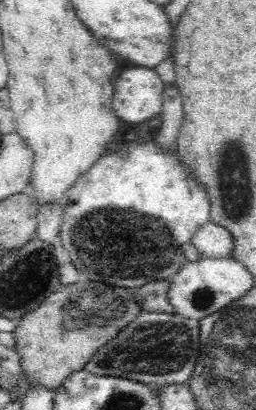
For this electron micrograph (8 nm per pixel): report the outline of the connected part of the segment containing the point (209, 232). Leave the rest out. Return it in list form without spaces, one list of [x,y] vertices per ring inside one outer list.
[[[212,222],[200,225],[191,243],[204,258],[231,258],[233,238],[228,229]]]

